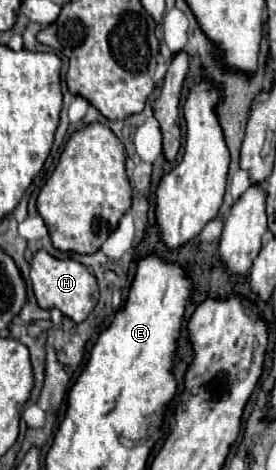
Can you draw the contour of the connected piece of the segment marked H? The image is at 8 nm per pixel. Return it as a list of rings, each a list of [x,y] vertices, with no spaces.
[[[39,250],[33,256],[33,262],[31,262],[31,282],[33,282],[33,292],[35,292],[35,298],[37,298],[37,304],[41,308],[45,308],[45,310],[59,308],[73,322],[83,322],[89,316],[89,312],[95,308],[97,300],[99,300],[97,280],[89,272],[87,266],[83,266],[81,262],[77,262],[73,258],[59,260],[59,258],[51,256],[45,250]]]

